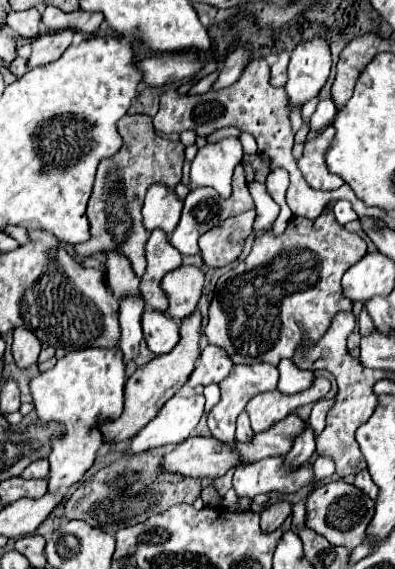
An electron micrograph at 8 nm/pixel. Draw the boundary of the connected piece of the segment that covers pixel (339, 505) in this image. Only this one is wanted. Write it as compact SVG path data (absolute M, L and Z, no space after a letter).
M340 479L340 481L326 483L322 487L316 487L310 493L306 501L306 527L324 535L332 545L354 549L364 541L364 529L370 521L370 513L374 513L374 501L354 485Z

